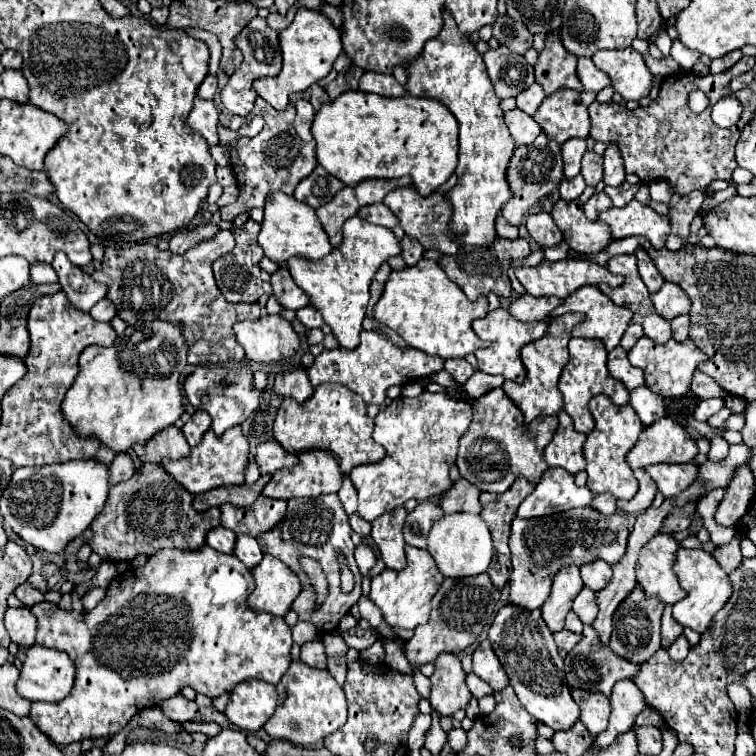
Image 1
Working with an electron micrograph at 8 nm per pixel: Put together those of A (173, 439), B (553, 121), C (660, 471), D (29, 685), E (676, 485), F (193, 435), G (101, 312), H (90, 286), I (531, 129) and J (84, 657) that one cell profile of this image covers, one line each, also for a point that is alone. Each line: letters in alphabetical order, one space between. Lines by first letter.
A
B
C E
D
F
G
H
I
J

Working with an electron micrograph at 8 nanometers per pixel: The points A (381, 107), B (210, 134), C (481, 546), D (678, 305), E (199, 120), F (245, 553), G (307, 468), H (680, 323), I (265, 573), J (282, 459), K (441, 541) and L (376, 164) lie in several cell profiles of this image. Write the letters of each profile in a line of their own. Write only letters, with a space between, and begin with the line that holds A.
A L
B E
C K
D
F
G
H
I
J

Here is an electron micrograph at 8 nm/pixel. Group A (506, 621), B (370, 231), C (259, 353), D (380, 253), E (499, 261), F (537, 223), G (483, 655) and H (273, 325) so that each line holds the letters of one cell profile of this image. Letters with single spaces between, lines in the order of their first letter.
A
B D
C H
E
F
G

